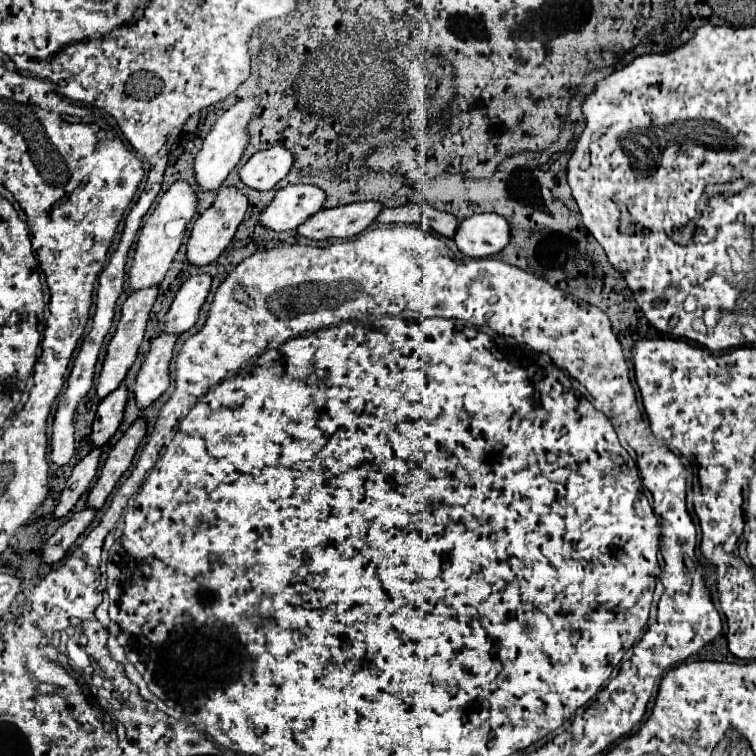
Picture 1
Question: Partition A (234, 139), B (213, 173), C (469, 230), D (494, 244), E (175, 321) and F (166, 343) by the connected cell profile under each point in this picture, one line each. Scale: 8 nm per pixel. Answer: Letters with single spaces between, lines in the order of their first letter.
A B
C D
E
F

